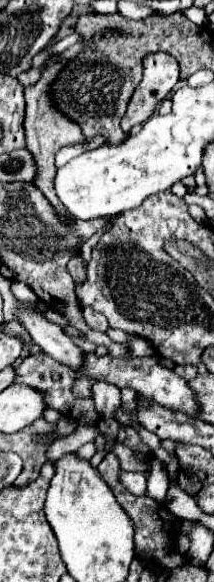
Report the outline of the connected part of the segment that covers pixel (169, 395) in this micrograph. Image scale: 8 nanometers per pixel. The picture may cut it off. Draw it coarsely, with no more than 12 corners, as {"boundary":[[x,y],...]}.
{"boundary":[[86,354],[90,378],[198,418],[196,392],[158,354]]}

